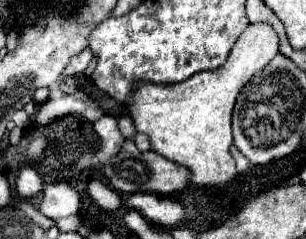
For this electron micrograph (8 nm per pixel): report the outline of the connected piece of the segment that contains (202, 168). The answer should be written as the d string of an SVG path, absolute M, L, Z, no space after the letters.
M251 23L249 29L235 41L225 65L215 71L205 71L177 85L139 83L127 103L129 115L139 133L149 135L151 149L161 157L189 169L191 183L227 191L237 177L235 159L231 155L231 113L235 99L245 83L277 55L277 33L271 25Z

